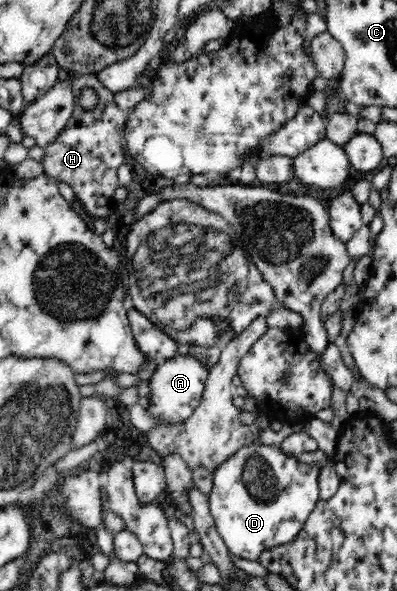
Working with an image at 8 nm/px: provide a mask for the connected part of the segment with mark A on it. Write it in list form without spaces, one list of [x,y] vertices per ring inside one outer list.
[[[176,355],[170,360],[160,361],[148,384],[148,406],[144,408],[146,415],[154,419],[158,425],[181,425],[201,404],[209,370],[194,356]]]

